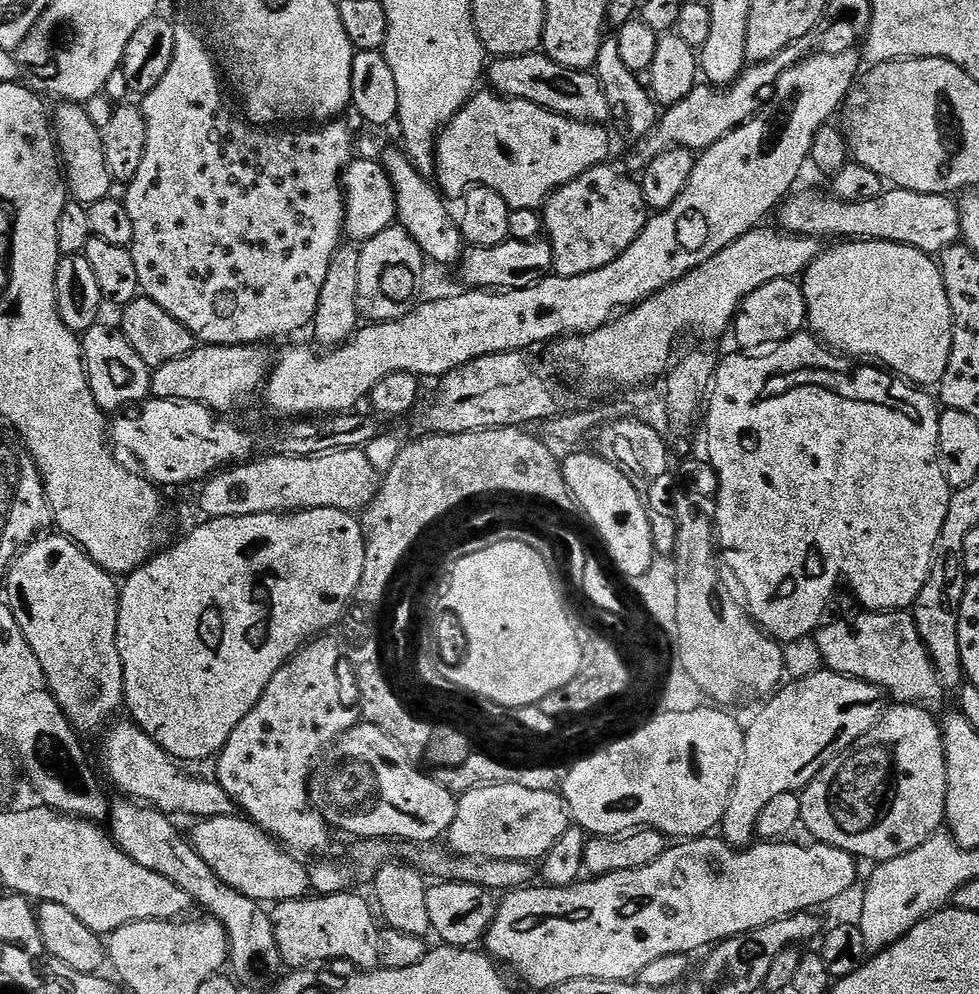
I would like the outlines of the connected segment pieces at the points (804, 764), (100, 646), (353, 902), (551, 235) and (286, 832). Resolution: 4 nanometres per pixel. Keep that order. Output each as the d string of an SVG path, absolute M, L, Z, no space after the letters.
M821 670L810 674L810 678L785 683L764 706L744 733L744 757L722 821L723 839L737 850L743 850L753 843L756 823L770 798L778 798L778 794L787 792L799 793L835 756L858 742L862 734L869 732L883 718L886 696L878 686L867 684L864 680Z
M63 534L55 535L48 537L45 535L43 538L33 540L13 560L6 581L8 587L6 603L14 618L18 618L18 626L22 626L26 642L30 642L34 658L38 658L46 674L48 689L59 702L60 709L68 715L72 727L80 734L96 731L99 733L113 719L111 716L124 704L124 671L116 641L120 588L112 573L102 570L102 566L95 564L79 544Z
M345 890L343 892L329 892L327 894L311 894L303 900L303 898L297 898L294 900L282 900L279 901L271 909L270 915L272 918L272 925L274 926L274 938L278 938L278 950L280 951L280 959L289 969L292 970L304 970L309 966L324 966L327 960L349 960L352 964L357 964L355 967L360 970L372 970L380 964L380 930L381 925L378 923L377 913L374 911L373 905L368 904L360 896L355 896L355 891Z
M605 162L586 170L586 174L566 182L566 186L552 193L542 205L544 232L552 245L552 266L557 276L590 274L590 270L598 270L614 262L614 258L625 252L630 242L634 242L634 238L638 238L638 234L648 224L650 209L644 201L643 187L637 181L635 184L631 175L623 171L620 173L610 165Z
M324 634L307 641L291 660L280 667L278 674L270 678L254 710L250 710L250 714L246 714L246 718L238 722L234 734L230 734L215 761L215 779L222 790L230 794L237 809L242 810L243 815L263 832L273 836L296 854L316 852L328 844L330 826L310 803L310 773L317 763L315 760L319 758L320 751L323 748L331 749L334 742L339 741L340 736L346 734L346 730L350 730L358 720L357 713L352 713L344 705L344 696L340 693L341 641L331 640L330 637L331 635Z

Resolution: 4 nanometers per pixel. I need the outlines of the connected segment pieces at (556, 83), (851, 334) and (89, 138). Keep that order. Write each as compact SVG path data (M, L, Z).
M537 50L525 56L502 56L493 59L486 68L486 80L501 97L509 100L525 100L545 108L547 112L557 112L569 120L581 120L583 124L609 123L612 107L606 102L606 94L591 71L574 70L562 66Z
M848 240L847 242L833 244L836 244L833 248L825 247L821 251L820 257L802 273L802 287L806 298L806 310L808 311L807 327L827 347L837 353L849 358L857 358L856 356L871 358L883 365L885 369L891 370L895 375L907 380L913 386L939 385L942 374L946 374L946 366L950 362L950 350L952 349L952 311L950 310L950 298L944 285L939 263L927 252L919 252L917 248L911 248L905 244L895 244L889 240Z
M60 102L55 105L54 135L58 155L62 161L62 171L75 203L90 205L99 200L109 199L108 191L113 182L110 170L106 170L106 154L102 154L100 129L87 117L87 110L79 104Z

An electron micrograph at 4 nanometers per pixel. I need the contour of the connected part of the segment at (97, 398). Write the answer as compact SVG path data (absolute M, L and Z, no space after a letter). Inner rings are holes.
M97 322L82 336L88 389L94 394L94 402L98 402L98 406L108 414L131 409L149 399L152 391L152 372L146 366L146 362L142 362L138 354L134 354L134 346L126 342L123 332L112 328L107 328L104 322Z

